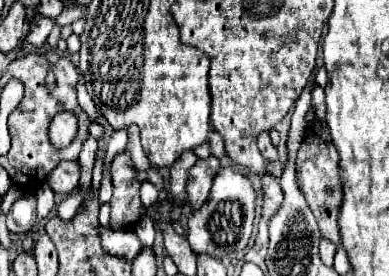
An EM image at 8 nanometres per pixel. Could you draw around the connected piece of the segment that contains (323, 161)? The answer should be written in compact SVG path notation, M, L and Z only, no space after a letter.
M314 120L308 124L306 136L300 142L298 156L296 156L296 176L298 176L300 190L304 192L308 204L320 224L322 236L334 244L340 244L338 214L340 214L340 200L342 200L342 182L340 182L340 174L338 174L338 152L332 146L326 122Z

